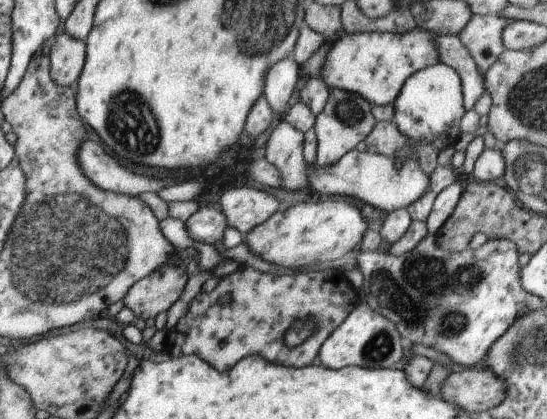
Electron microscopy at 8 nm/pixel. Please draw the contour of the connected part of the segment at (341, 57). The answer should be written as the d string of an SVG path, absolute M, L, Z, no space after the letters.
M415 26L407 34L379 31L357 33L348 28L334 41L329 54L325 56L321 79L330 89L355 92L371 105L392 104L409 76L440 62L435 36L437 34L421 26Z

